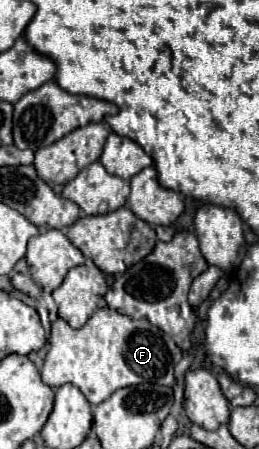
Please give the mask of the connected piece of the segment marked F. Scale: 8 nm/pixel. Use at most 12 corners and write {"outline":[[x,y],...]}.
{"outline":[[98,309],[52,323],[40,371],[98,405],[174,383],[182,351],[148,319]]}

